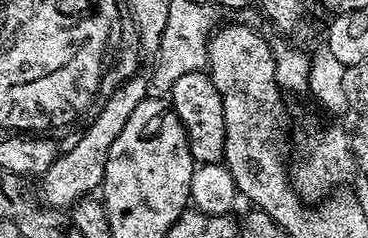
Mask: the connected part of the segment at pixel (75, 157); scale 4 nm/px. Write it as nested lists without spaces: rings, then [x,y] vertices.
[[[141,72],[130,76],[130,80],[126,80],[113,94],[103,99],[104,107],[97,112],[96,119],[85,128],[84,135],[65,154],[63,151],[56,157],[54,164],[50,164],[48,171],[39,179],[38,194],[47,205],[53,208],[71,208],[79,198],[89,197],[95,191],[92,189],[95,186],[97,189],[103,183],[110,144],[114,144],[114,140],[118,140],[118,132],[126,128],[130,112],[134,112],[134,108],[138,108],[141,100],[149,97],[149,94],[149,75]]]

